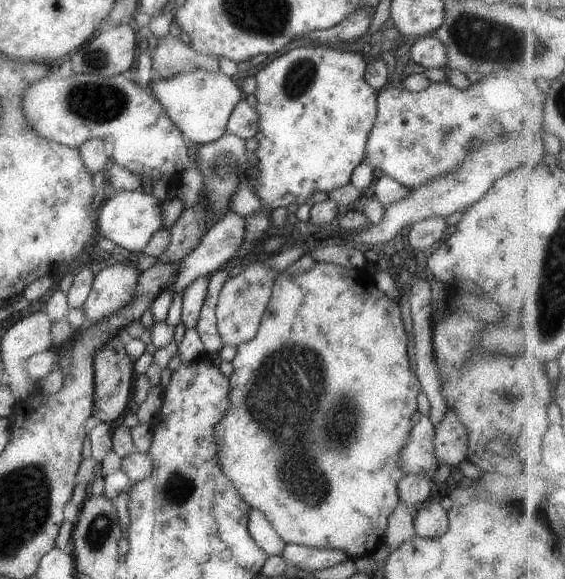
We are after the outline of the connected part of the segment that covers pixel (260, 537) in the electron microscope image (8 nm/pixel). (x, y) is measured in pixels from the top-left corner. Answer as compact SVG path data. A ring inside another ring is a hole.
M250 508L247 517L247 530L256 545L264 551L267 556L280 555L285 543L274 531L270 522L258 509Z

